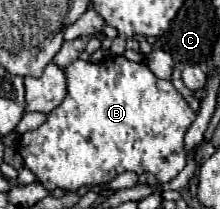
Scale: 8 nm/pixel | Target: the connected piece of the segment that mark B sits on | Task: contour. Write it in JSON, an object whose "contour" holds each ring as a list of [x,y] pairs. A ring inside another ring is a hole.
{"contour":[[[108,56],[98,64],[76,60],[64,72],[68,78],[68,96],[64,98],[64,104],[46,114],[46,122],[40,128],[22,134],[22,148],[18,148],[24,166],[36,174],[46,190],[54,192],[60,188],[74,192],[82,186],[108,184],[122,172],[150,172],[160,184],[178,176],[186,166],[184,132],[194,122],[196,114],[170,80],[156,78],[146,62],[130,62],[122,56]]]}

